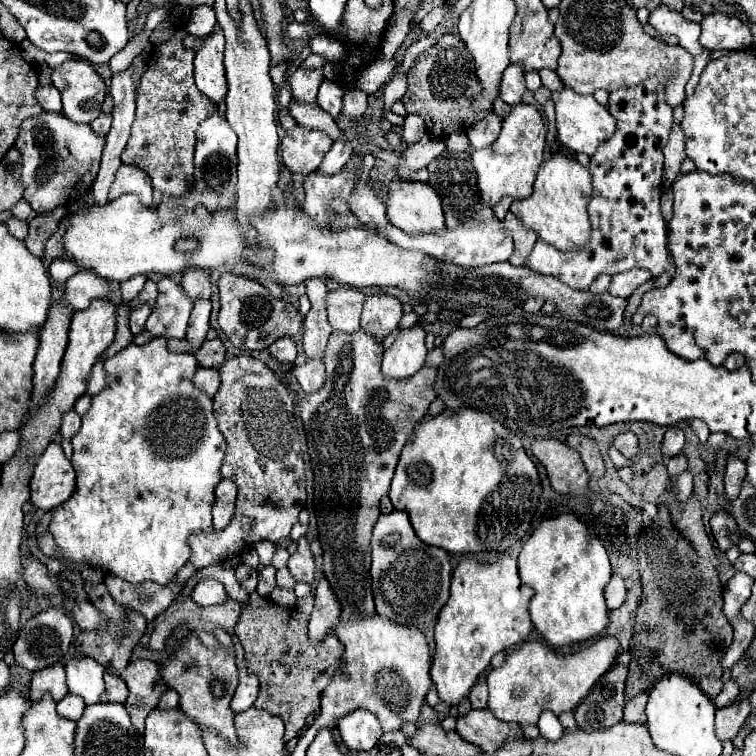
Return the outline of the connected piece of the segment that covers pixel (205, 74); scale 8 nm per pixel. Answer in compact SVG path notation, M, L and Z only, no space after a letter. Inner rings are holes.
M215 32L215 38L213 36L199 38L193 48L195 84L207 98L215 102L221 102L227 92L225 68L223 68L223 48L225 48L223 32Z

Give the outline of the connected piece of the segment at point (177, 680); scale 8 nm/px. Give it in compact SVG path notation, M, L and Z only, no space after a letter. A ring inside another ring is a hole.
M185 636L181 638L179 646L171 654L167 662L161 664L161 680L177 690L179 694L179 708L185 716L189 716L197 724L205 724L217 734L229 738L229 742L237 742L237 734L233 728L233 716L229 702L233 698L233 692L237 688L237 664L235 654L227 648L211 650L207 648L196 636Z

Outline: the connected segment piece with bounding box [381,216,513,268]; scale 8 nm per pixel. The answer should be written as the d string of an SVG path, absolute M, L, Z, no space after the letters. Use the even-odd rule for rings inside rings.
M495 216L485 222L467 220L467 222L459 224L457 228L445 228L439 232L427 232L427 234L417 234L417 236L405 234L403 230L389 224L387 228L381 228L381 236L385 236L389 242L397 244L399 248L421 250L441 262L457 264L461 268L477 268L477 266L485 266L485 264L507 262L509 256L513 254L513 238L509 236L509 232L503 228L503 224Z

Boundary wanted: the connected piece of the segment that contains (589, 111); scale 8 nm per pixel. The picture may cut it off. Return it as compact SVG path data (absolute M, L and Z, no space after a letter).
M565 88L561 92L553 92L553 104L557 114L557 138L565 148L571 148L573 152L583 152L587 156L593 156L597 146L613 136L615 132L615 120L607 112L605 106L597 104L593 96L581 96L573 92L571 88Z

